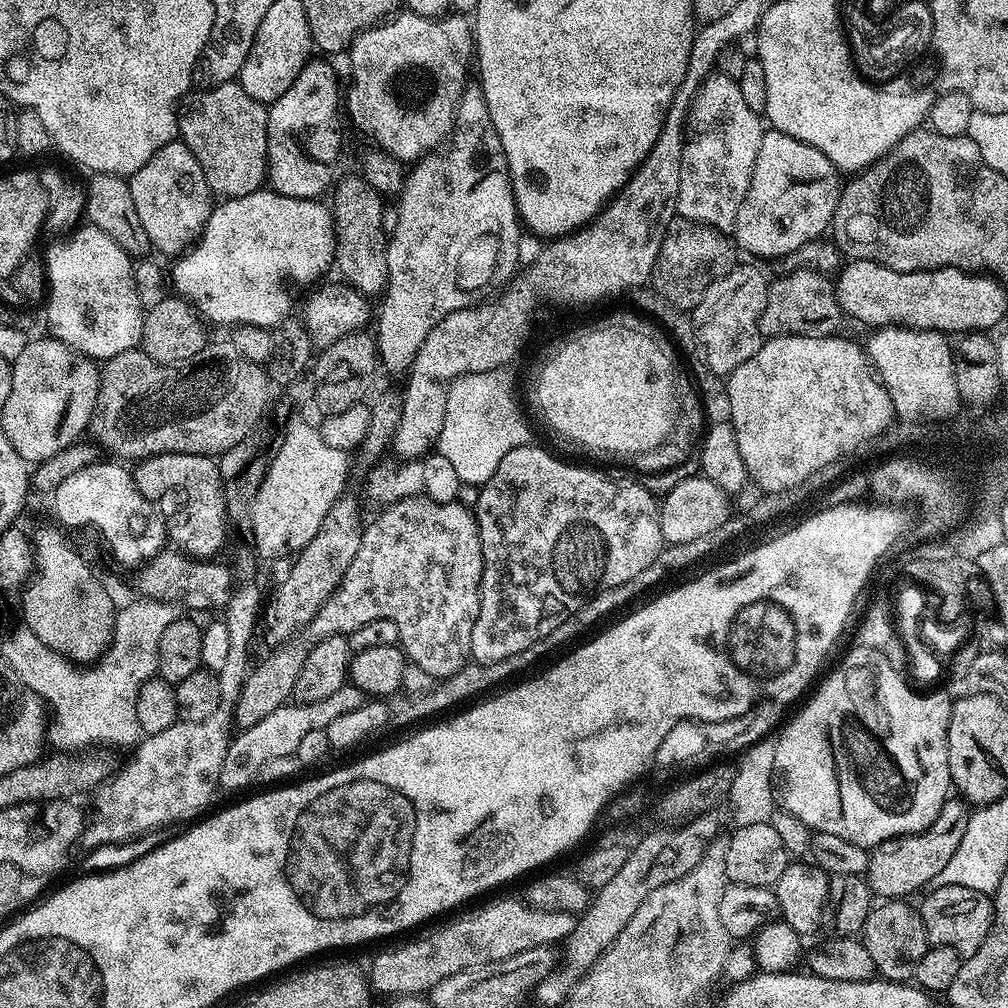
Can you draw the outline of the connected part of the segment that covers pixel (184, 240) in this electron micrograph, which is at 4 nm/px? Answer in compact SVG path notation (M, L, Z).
M177 138L162 146L162 150L154 153L150 162L142 166L142 170L138 170L130 177L128 185L130 198L134 198L134 210L138 210L138 218L146 230L146 238L155 251L157 248L158 251L172 256L171 258L176 258L199 240L214 207L214 193L206 182L206 174L202 174L198 158L194 158L194 154L184 145L183 140Z

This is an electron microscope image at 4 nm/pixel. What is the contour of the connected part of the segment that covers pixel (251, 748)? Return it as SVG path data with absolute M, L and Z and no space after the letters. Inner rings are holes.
M346 682L341 688L334 690L334 694L329 694L318 702L309 704L289 702L274 710L274 714L266 714L262 722L254 722L254 726L237 731L231 737L226 758L220 763L219 787L221 789L246 787L267 764L272 764L283 756L291 757L296 753L298 742L302 742L303 736L310 734L310 730L326 730L330 722L334 722L334 718L346 714L349 710L356 710L358 706L364 704L365 699L362 690L355 688L351 682Z

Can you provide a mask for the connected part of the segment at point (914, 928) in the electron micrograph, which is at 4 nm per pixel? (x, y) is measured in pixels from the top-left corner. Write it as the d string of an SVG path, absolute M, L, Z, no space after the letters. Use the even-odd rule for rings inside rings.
M900 898L880 902L873 907L864 923L862 942L866 950L870 950L870 958L874 958L877 973L883 979L893 982L911 981L922 956L930 947L919 911Z

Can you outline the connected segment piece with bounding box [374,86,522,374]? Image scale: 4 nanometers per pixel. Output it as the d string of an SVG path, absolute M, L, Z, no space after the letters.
M470 86L465 89L463 98L460 100L460 106L456 111L456 122L452 129L450 143L447 145L448 153L444 156L444 164L431 164L431 159L424 158L415 165L416 168L407 173L404 181L404 191L398 198L400 203L400 213L396 216L396 229L391 229L388 242L388 286L383 293L380 304L380 321L374 324L374 339L376 342L376 351L378 353L379 363L388 372L407 373L412 367L414 358L426 342L426 336L438 322L442 322L444 316L458 310L475 308L491 301L517 275L518 267L516 263L520 260L520 232L522 233L522 221L519 212L516 211L516 199L512 193L512 179L508 176L508 163L506 154L502 150L502 142L498 138L498 130L494 130L494 122L490 118L490 110L484 101L484 92L479 86Z

